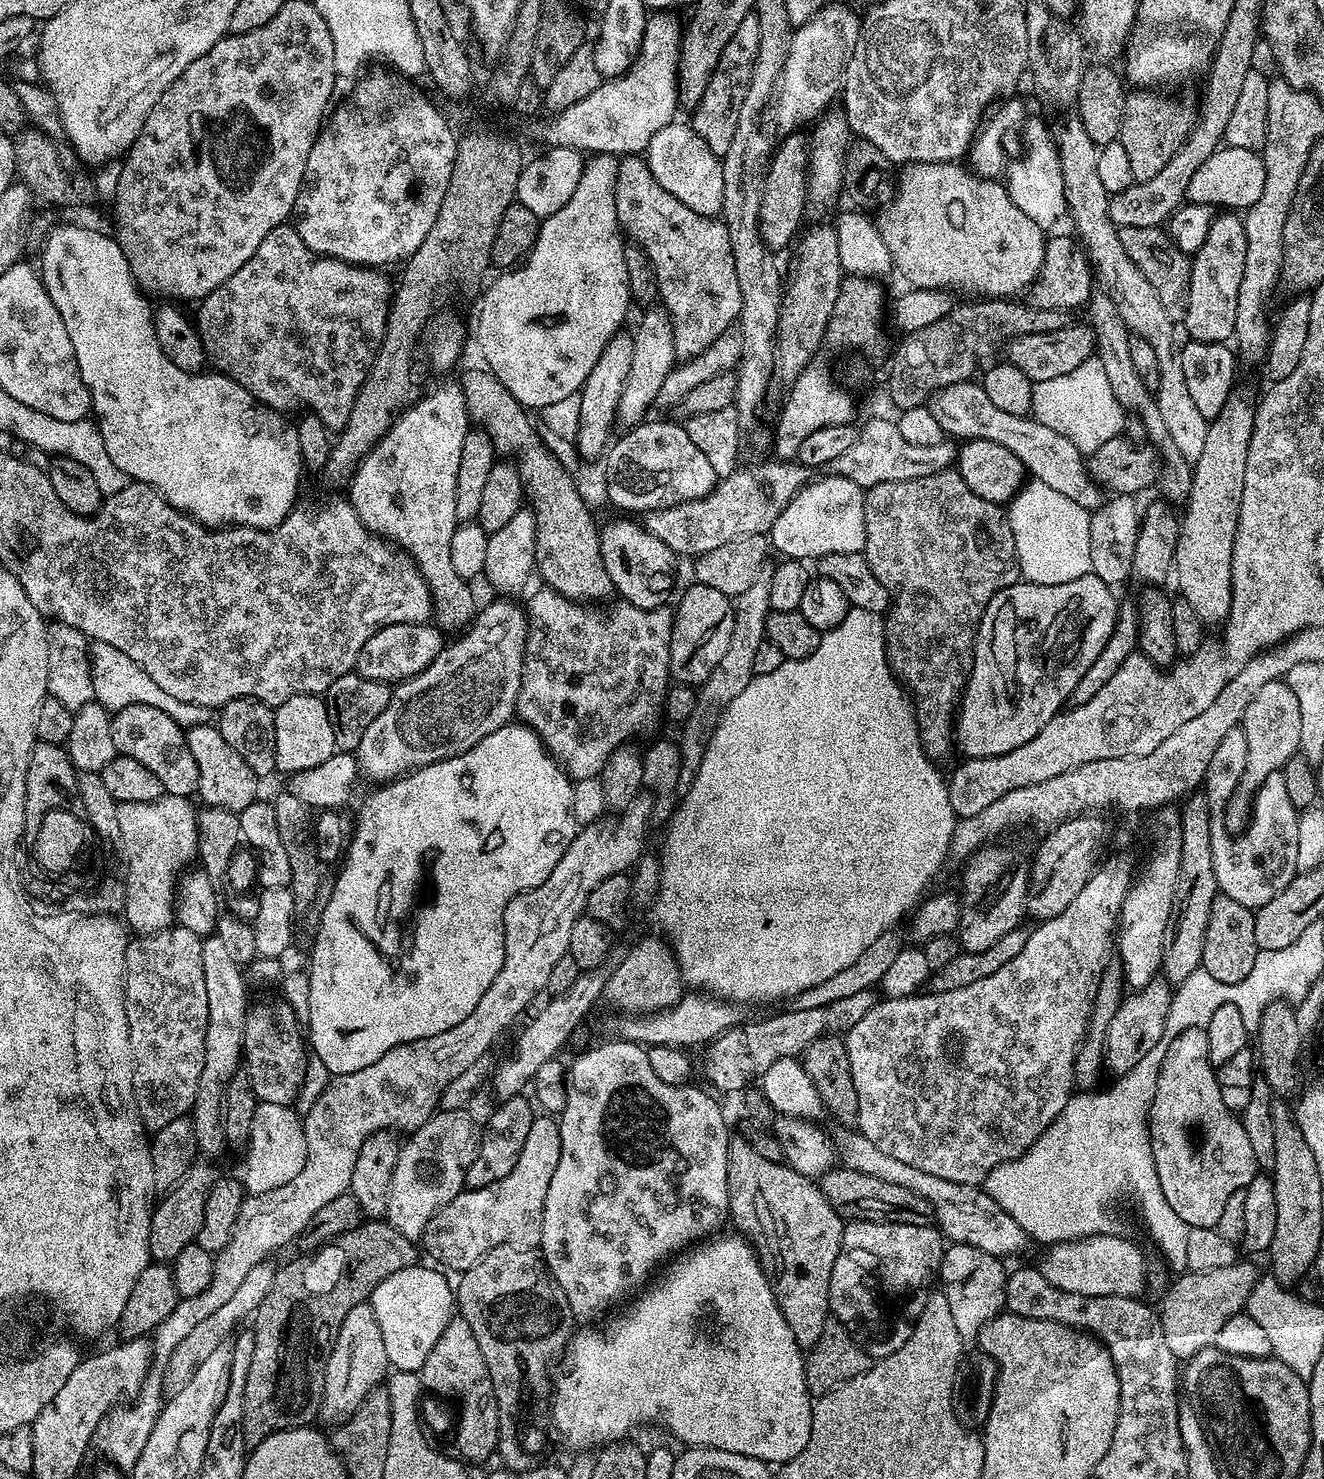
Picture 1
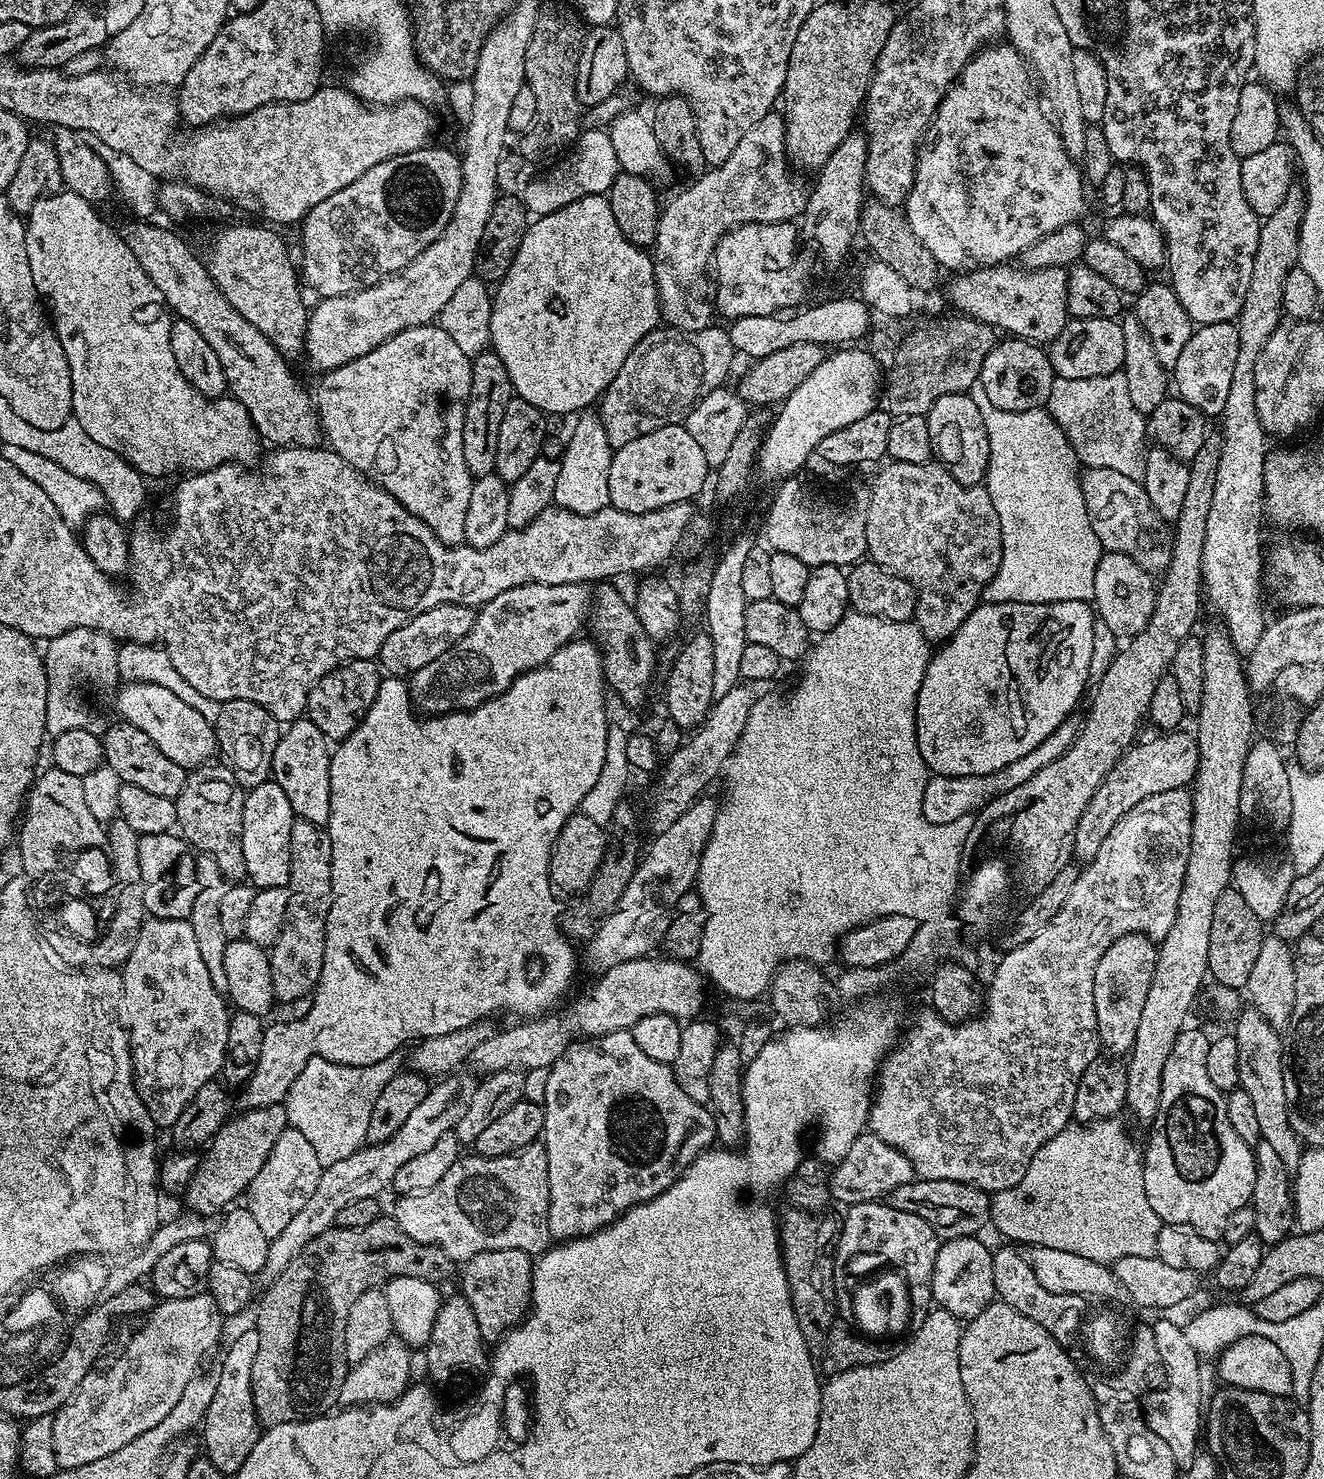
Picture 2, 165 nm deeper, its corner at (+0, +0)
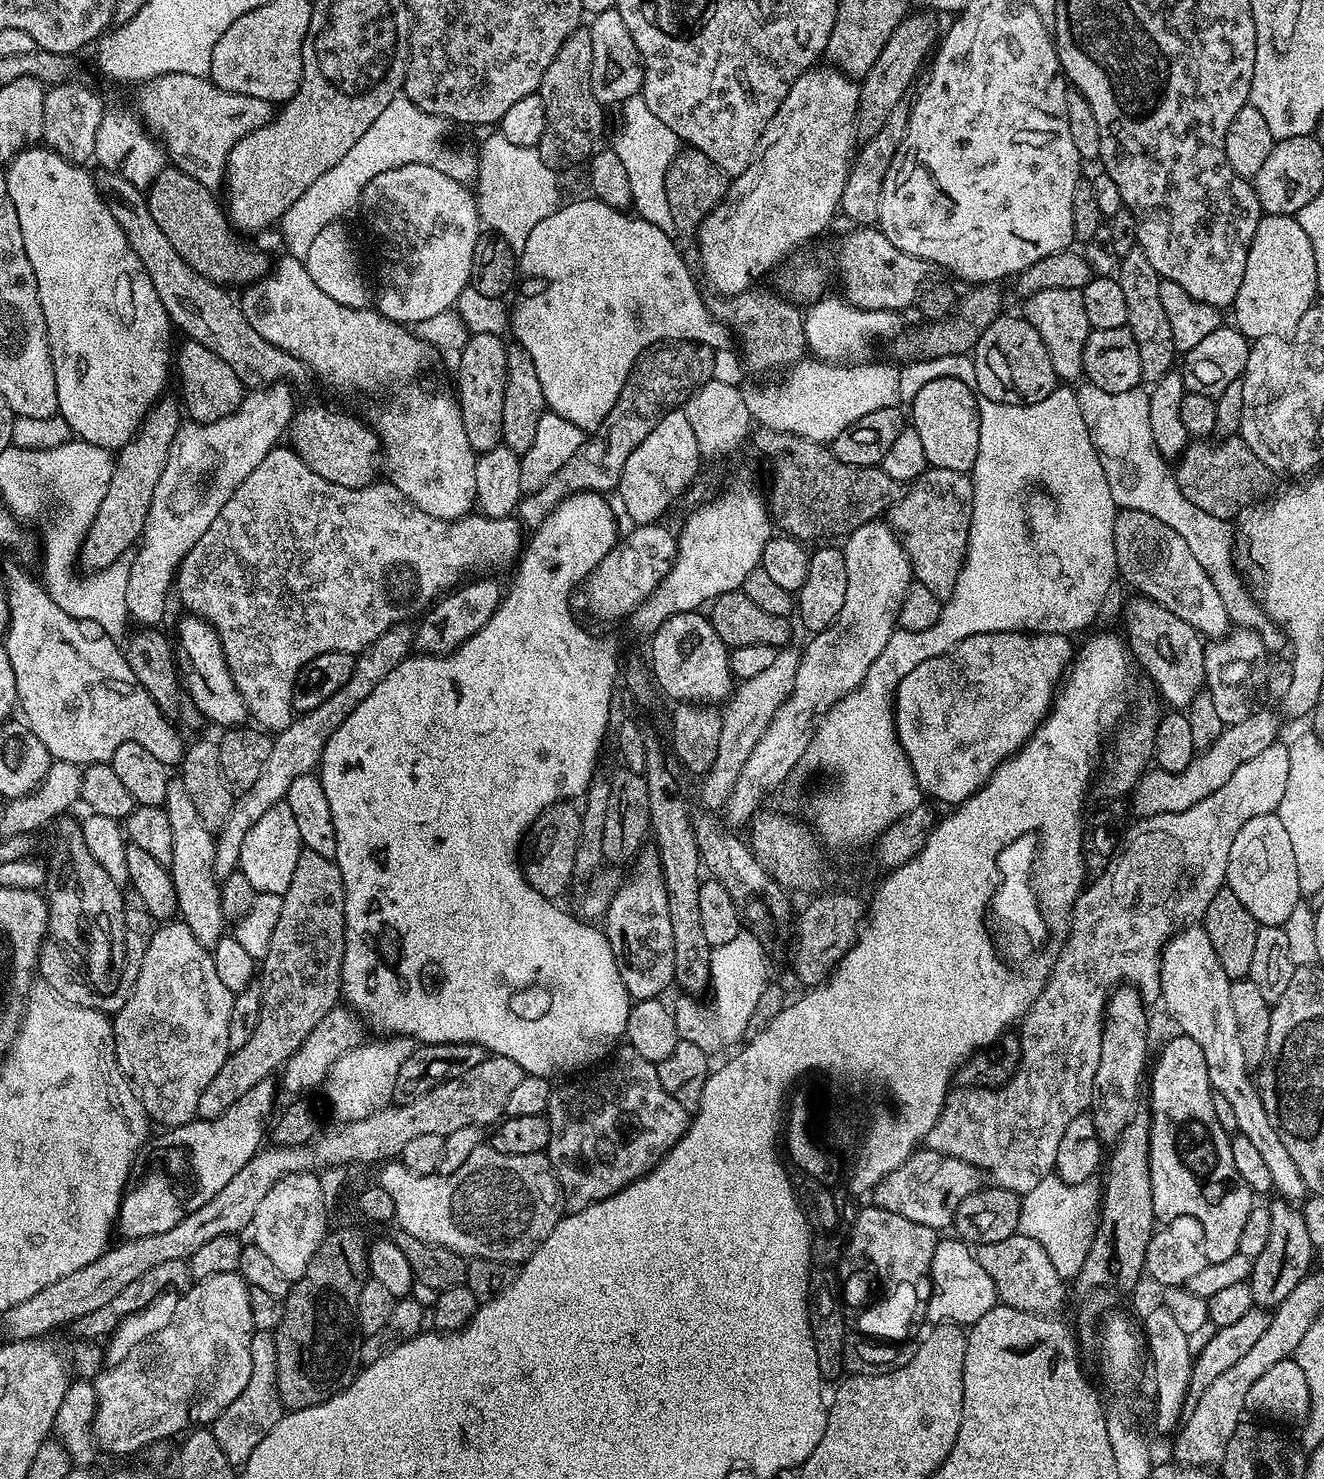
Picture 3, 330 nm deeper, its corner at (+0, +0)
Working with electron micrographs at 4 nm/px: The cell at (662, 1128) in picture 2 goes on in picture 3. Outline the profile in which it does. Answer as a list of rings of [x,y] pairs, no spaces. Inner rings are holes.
[[[627,1046],[617,1047],[599,1066],[567,1082],[557,1083],[552,1089],[546,1115],[550,1126],[546,1155],[556,1171],[562,1204],[568,1212],[577,1212],[595,1200],[610,1198],[644,1176],[683,1138],[690,1123],[688,1111],[662,1090],[656,1065]]]

